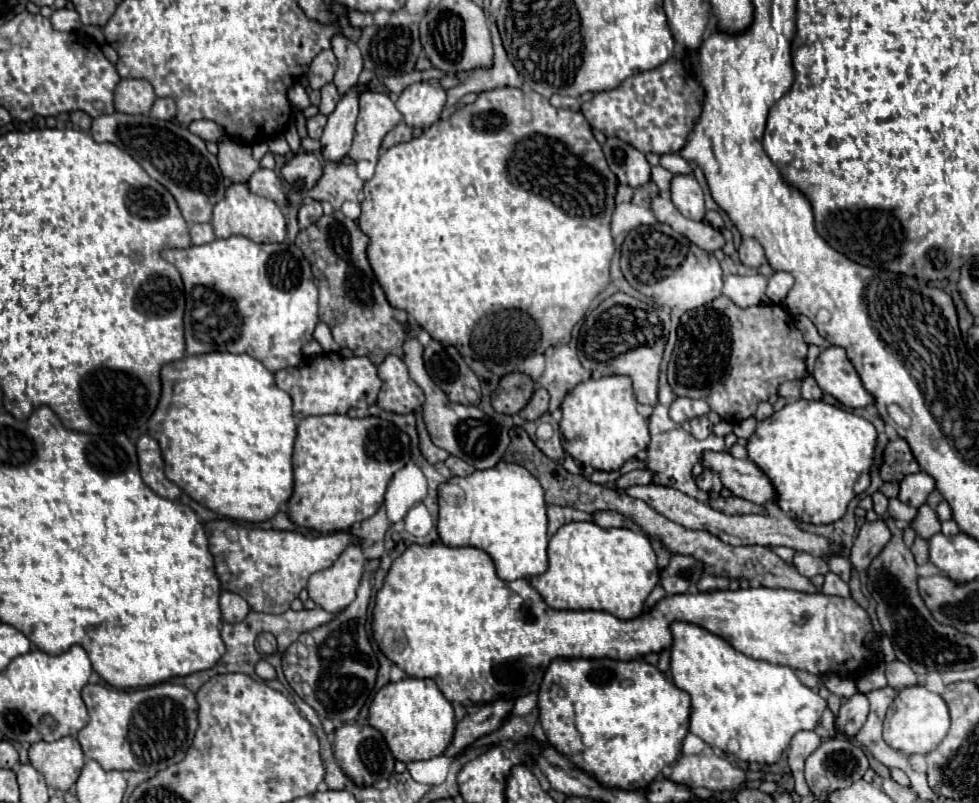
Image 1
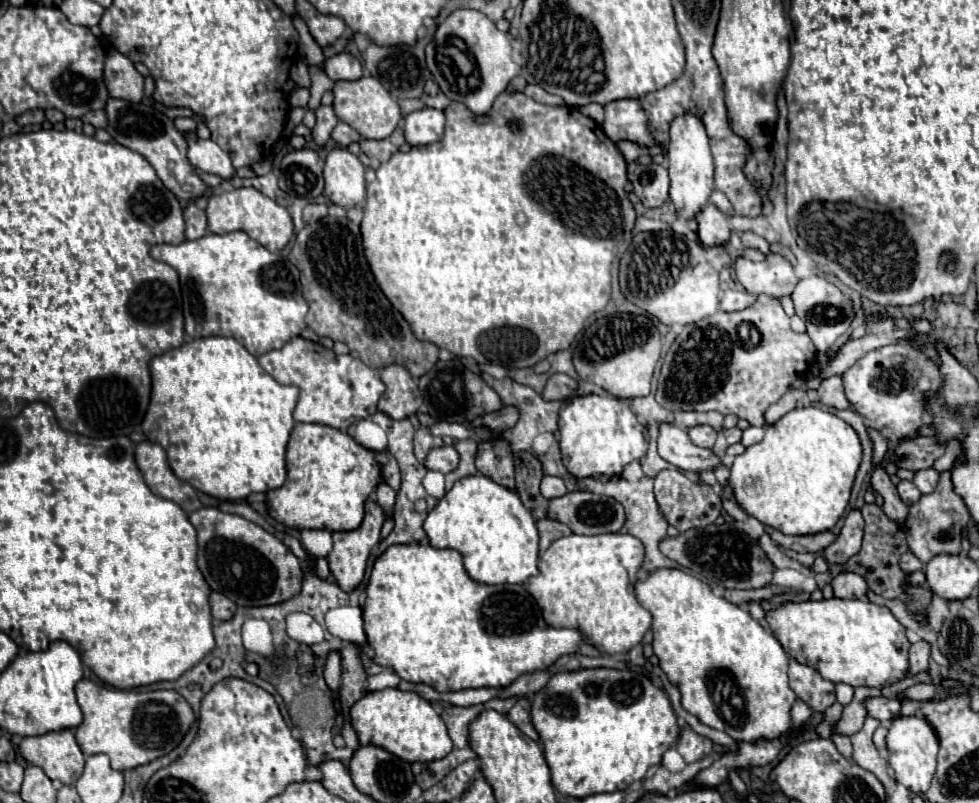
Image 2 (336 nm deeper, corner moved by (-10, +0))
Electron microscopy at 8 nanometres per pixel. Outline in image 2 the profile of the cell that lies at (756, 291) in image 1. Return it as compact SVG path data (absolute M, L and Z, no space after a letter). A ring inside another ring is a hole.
M725 290L721 298L721 310L725 312L743 310L743 308L749 308L755 300L757 300L757 294L751 294L745 290Z

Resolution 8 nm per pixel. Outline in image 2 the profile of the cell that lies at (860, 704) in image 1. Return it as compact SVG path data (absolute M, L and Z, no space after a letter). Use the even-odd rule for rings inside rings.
M917 642L911 644L909 648L909 668L907 668L907 676L917 676L919 672L925 672L929 664L929 644L927 642Z

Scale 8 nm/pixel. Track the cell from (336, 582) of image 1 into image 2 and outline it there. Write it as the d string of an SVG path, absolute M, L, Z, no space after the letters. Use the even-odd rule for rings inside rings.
M371 496L367 500L367 504L365 504L365 520L363 520L363 524L357 530L333 532L333 550L329 552L327 562L329 562L329 568L331 568L333 580L339 584L339 588L343 588L343 592L353 592L361 584L361 580L365 576L369 552L379 542L379 532L381 532L383 522L385 522L383 510L379 508L379 504L375 504L375 500Z

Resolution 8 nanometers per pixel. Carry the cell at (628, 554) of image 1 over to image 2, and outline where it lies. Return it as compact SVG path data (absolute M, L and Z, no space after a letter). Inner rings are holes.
M571 534L555 540L539 556L539 574L523 586L537 600L543 618L553 628L579 628L587 642L605 654L629 652L651 628L651 614L637 602L637 572L645 560L645 546L631 534Z

